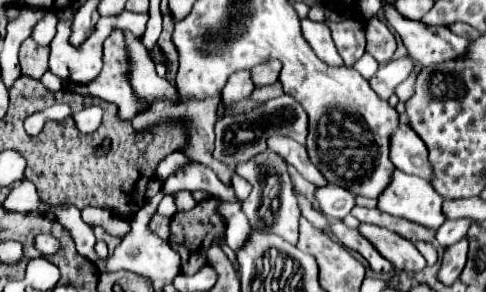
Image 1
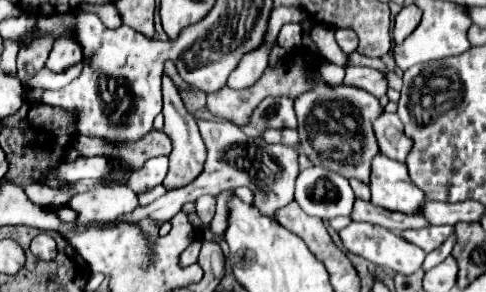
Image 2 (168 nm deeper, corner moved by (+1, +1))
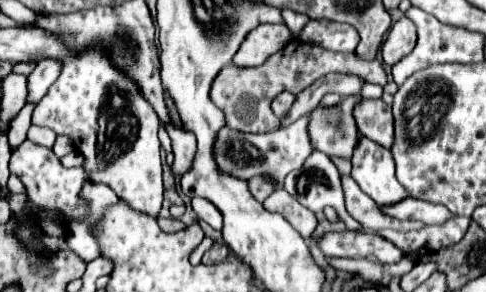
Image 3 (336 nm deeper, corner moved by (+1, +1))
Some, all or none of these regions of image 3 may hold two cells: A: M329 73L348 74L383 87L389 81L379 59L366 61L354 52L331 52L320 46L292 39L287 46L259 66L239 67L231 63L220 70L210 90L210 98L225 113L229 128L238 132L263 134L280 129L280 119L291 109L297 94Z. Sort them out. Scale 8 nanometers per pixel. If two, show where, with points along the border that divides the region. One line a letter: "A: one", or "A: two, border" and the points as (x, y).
A: two, border (296, 95), (287, 90), (281, 91), (271, 101), (270, 108), (280, 118)

